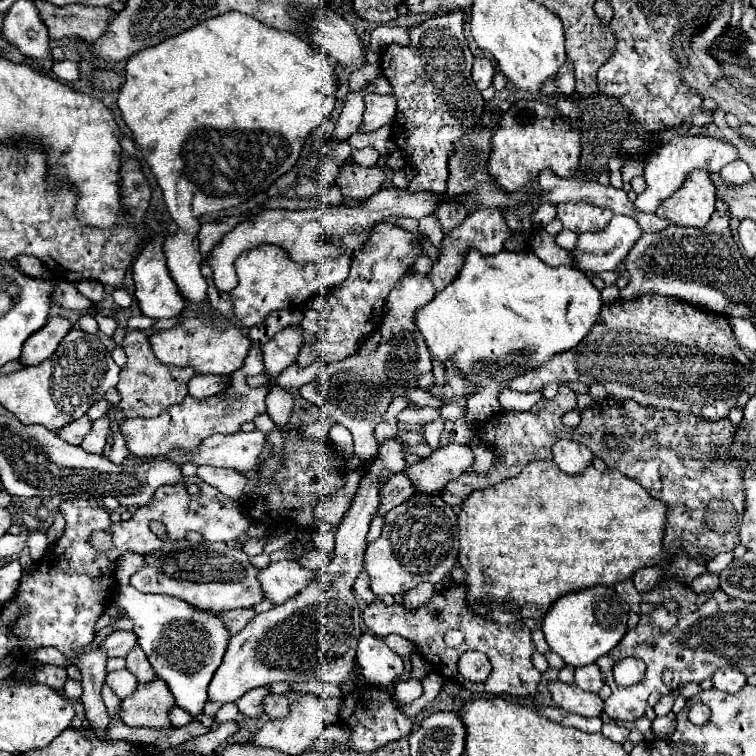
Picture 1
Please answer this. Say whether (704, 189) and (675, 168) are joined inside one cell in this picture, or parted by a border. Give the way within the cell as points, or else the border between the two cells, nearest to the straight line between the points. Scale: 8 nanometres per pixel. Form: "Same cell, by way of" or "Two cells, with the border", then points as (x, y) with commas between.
Two cells, with the border (655, 213), (658, 209), (658, 204), (668, 198), (670, 194), (673, 194), (684, 183), (690, 172), (704, 169), (711, 173)

